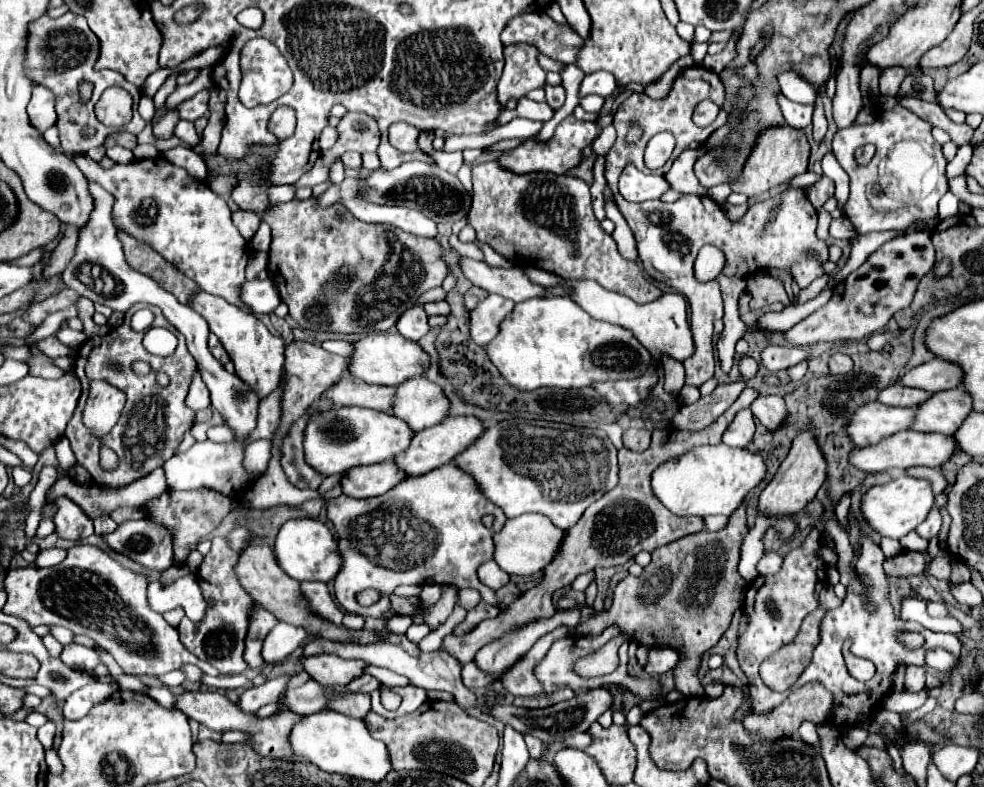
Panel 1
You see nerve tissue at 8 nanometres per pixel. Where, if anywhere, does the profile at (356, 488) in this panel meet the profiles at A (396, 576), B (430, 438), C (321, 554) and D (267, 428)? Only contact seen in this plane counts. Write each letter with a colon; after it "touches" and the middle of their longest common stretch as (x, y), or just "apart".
A: touches (375, 495)
B: touches (397, 467)
C: apart
D: apart

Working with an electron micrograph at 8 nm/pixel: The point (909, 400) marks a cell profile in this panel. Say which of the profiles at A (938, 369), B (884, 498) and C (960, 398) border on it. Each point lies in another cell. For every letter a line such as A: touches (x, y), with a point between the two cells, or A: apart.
A: touches (913, 387)
B: apart
C: touches (924, 400)

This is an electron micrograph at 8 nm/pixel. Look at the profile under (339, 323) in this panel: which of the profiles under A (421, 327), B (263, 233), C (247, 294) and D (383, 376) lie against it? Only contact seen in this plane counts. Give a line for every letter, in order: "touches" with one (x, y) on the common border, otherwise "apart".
A: touches (402, 314)
B: touches (270, 232)
C: touches (277, 288)
D: touches (377, 331)

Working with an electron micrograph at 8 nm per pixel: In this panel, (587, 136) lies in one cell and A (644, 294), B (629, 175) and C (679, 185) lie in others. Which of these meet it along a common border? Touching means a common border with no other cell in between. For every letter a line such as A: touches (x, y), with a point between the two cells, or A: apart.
A: touches (530, 172)
B: apart
C: apart

